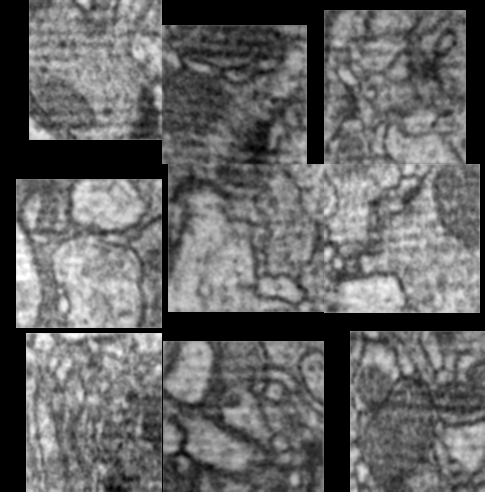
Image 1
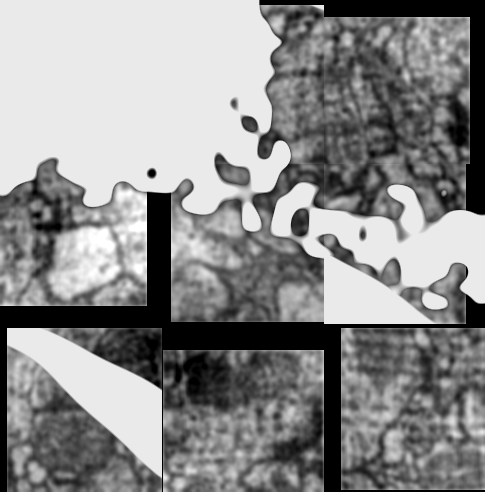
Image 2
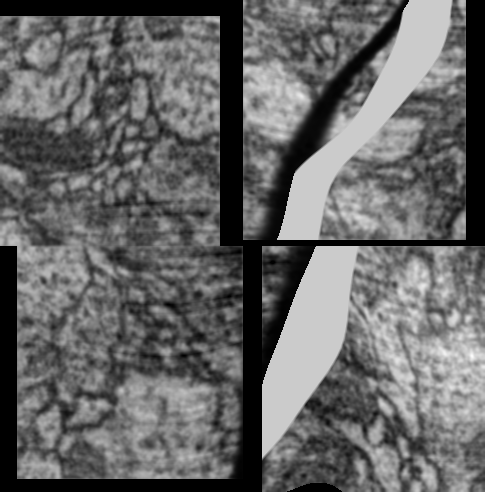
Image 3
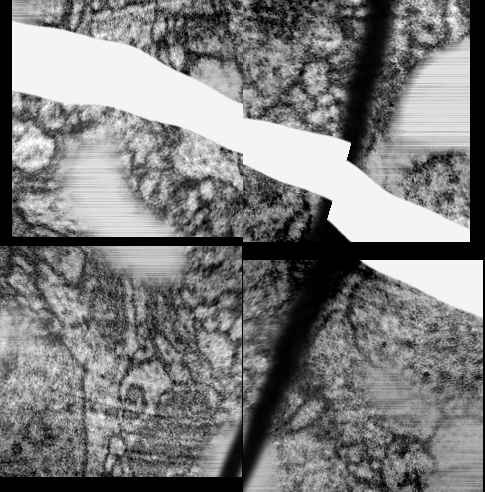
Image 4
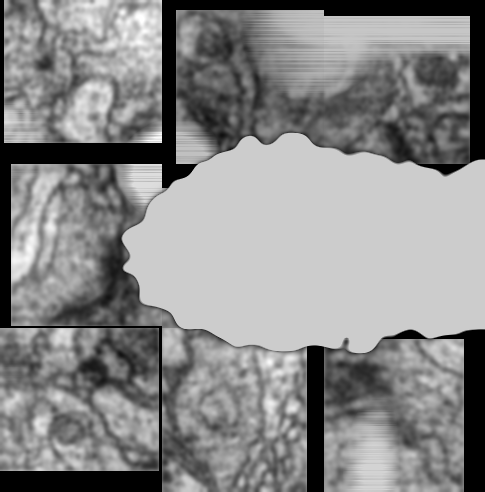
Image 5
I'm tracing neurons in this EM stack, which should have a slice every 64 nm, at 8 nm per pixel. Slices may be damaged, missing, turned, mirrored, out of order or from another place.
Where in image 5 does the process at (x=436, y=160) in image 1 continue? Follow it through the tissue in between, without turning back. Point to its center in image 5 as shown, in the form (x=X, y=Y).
(x=153, y=428)

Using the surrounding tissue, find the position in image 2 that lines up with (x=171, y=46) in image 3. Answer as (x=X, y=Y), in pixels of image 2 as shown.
(x=369, y=389)

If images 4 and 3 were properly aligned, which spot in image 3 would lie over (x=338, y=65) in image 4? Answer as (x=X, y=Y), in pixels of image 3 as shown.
(x=123, y=78)

